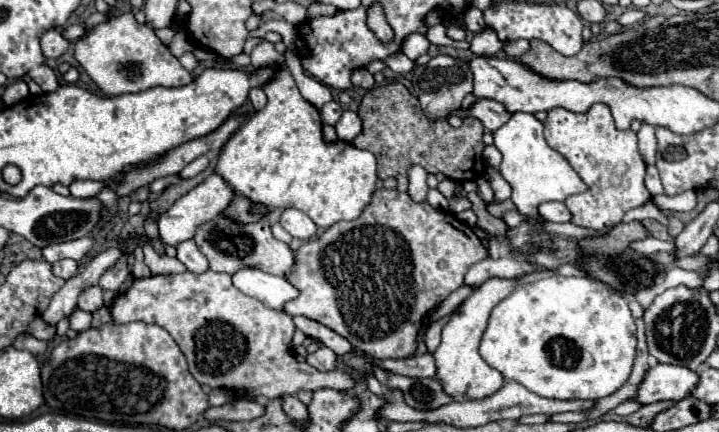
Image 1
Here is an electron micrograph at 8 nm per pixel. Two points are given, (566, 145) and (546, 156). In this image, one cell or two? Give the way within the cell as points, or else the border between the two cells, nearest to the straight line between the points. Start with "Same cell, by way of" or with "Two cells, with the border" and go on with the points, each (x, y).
Two cells, with the border (542, 121), (547, 144), (569, 161), (573, 170), (579, 174), (581, 180), (588, 186), (588, 190), (585, 193), (569, 196), (564, 201)

